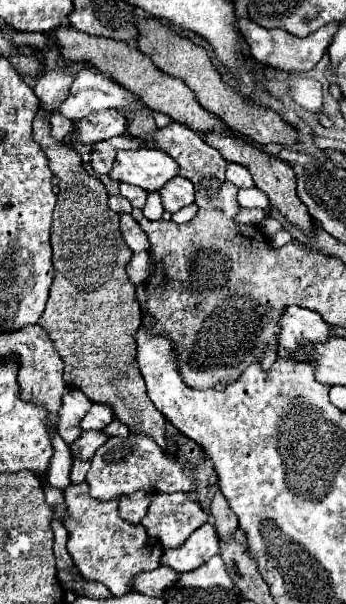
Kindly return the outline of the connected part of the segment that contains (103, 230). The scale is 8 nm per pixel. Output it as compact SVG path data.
M38 111L34 119L32 139L42 147L48 157L50 171L54 177L60 179L58 187L58 203L54 209L54 223L52 223L52 263L54 263L54 283L50 287L50 297L38 325L48 333L50 341L54 343L62 363L64 363L64 381L70 387L78 387L84 395L88 395L94 403L110 403L114 407L116 419L126 423L132 433L148 433L158 441L162 449L166 449L164 425L166 419L162 413L152 405L148 399L148 391L136 365L136 331L142 323L140 303L136 301L136 287L130 283L126 275L126 263L132 257L132 251L124 243L120 229L118 229L118 213L108 207L108 193L104 185L86 173L78 153L64 145L56 143L50 137L50 123L44 121L44 111Z

